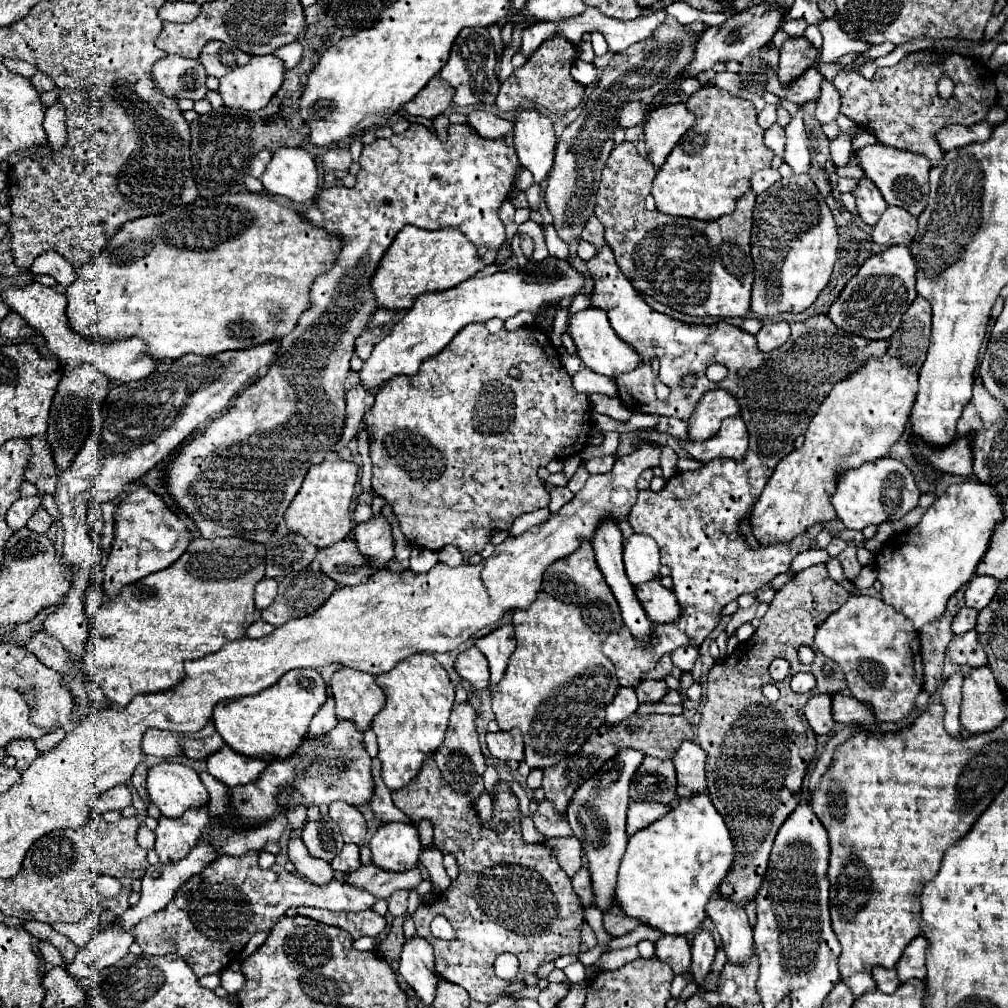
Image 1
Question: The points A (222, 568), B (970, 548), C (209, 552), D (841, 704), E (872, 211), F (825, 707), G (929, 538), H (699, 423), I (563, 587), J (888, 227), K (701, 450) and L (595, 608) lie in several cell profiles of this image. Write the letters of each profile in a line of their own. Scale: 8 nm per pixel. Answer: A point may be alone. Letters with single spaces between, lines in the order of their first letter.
A C
B G
D
E
F
H
I L
J
K

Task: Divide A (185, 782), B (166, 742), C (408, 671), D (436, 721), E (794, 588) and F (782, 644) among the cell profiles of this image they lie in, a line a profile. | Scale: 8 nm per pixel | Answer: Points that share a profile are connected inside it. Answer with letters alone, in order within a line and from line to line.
A
B
C D
E F

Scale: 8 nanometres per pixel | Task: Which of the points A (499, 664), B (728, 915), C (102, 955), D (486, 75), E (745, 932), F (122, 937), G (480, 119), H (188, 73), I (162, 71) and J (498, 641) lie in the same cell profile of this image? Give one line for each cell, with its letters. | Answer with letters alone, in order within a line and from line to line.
A J
B E
C F
D
G
H I

